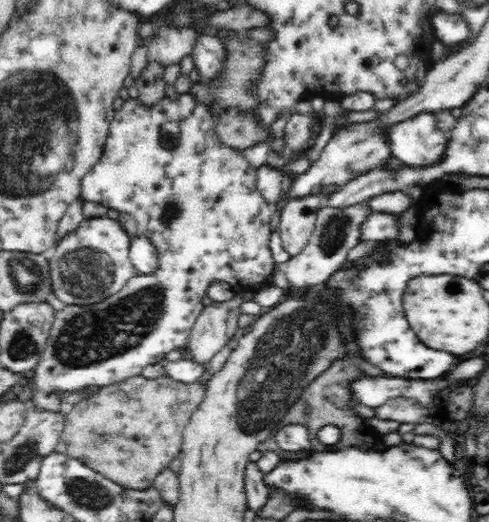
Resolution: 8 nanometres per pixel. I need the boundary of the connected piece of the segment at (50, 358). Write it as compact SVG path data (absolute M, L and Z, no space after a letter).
M191 93L179 95L176 99L170 99L165 96L153 106L143 106L136 98L128 98L124 101L121 108L115 112L115 119L110 125L110 132L107 142L104 144L103 156L101 160L85 174L80 181L81 202L97 202L102 207L102 211L117 210L117 212L126 212L131 214L138 224L138 236L147 237L159 251L160 270L152 276L143 276L137 274L133 276L125 288L120 289L117 293L108 296L105 300L97 304L90 305L74 305L65 306L63 310L56 310L53 315L53 324L50 330L49 338L39 360L34 369L33 376L33 396L30 399L36 410L42 412L65 411L67 407L61 402L59 392L75 392L75 390L83 391L87 386L105 387L128 378L139 376L143 372L145 366L157 364L165 361L165 356L171 350L180 349L184 351L187 347L190 332L195 324L197 315L204 307L202 300L207 296L207 288L213 282L227 282L231 286L238 285L250 286L263 282L277 272L277 262L273 258L269 240L272 230L271 217L277 214L276 204L269 203L256 187L256 170L245 158L243 151L233 150L223 146L215 135L215 114L209 111L207 105L199 103Z

